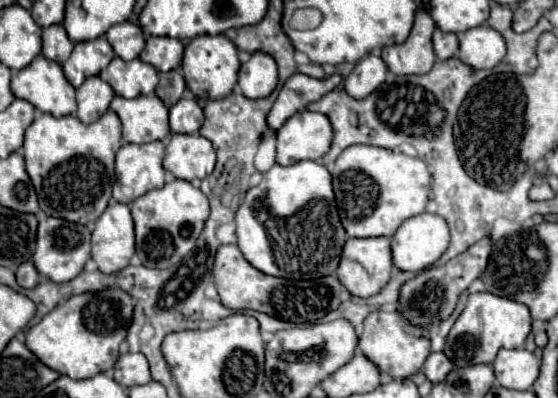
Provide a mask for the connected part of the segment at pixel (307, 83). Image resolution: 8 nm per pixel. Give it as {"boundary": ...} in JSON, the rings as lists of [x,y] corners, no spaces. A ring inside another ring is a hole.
{"boundary":[[[294,73],[294,77],[290,77],[286,85],[280,89],[274,109],[270,109],[270,117],[266,117],[266,133],[262,133],[262,139],[270,139],[288,117],[306,109],[308,103],[318,101],[318,97],[336,89],[340,83],[342,83],[340,75],[314,79],[302,73]]]}

